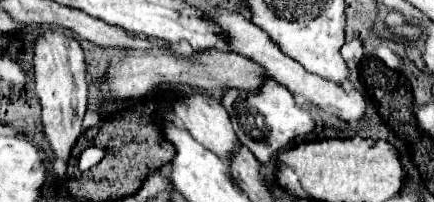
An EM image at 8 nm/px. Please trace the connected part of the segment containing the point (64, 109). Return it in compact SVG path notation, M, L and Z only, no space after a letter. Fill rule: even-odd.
M59 30L39 32L33 40L33 64L37 96L41 100L41 122L45 136L57 158L67 160L81 134L81 122L87 110L87 74L79 42Z

